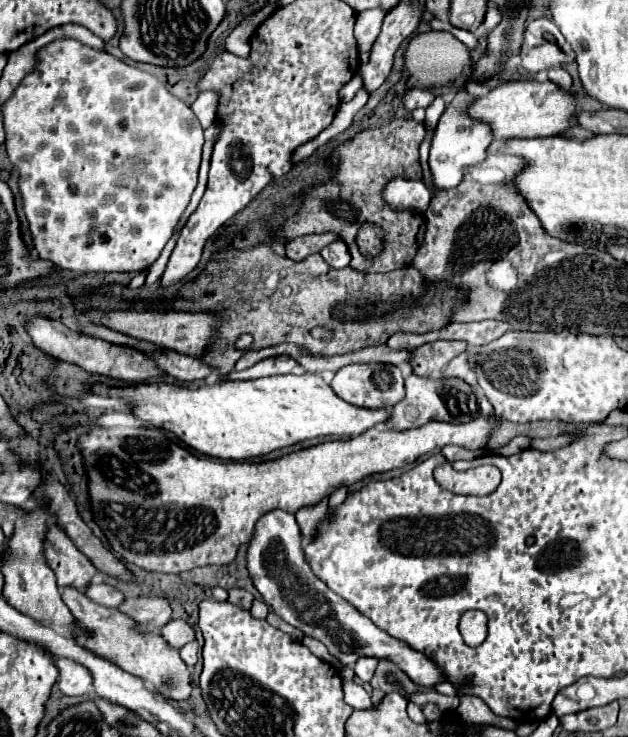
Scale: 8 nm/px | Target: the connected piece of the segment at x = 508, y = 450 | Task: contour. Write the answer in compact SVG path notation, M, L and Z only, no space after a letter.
M520 435L512 439L508 444L495 449L493 453L499 454L505 457L519 453L520 451L530 447L530 438L524 435Z

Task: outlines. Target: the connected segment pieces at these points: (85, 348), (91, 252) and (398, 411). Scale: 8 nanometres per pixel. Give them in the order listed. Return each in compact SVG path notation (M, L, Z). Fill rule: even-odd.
M32 315L26 319L26 333L32 339L32 343L42 349L44 353L66 361L66 363L74 363L78 367L82 367L88 373L100 373L106 377L114 377L114 379L122 379L126 383L144 383L146 379L152 377L160 377L162 371L154 365L154 361L146 359L142 353L138 353L136 349L124 349L120 345L112 345L108 341L96 339L96 337L88 337L82 335L78 331L68 329L62 321L52 319L48 315Z
M56 39L36 53L36 65L32 73L24 77L24 81L20 81L20 85L16 87L14 95L8 101L4 101L2 113L4 113L4 131L6 131L4 145L6 145L6 151L14 169L20 173L18 189L22 195L22 211L28 221L34 249L38 251L40 259L46 259L54 263L56 267L68 269L74 273L102 273L102 271L132 271L132 273L136 271L138 273L142 269L148 269L160 257L198 181L204 131L196 115L186 103L182 103L178 97L168 93L168 89L150 73L140 71L136 67L128 67L124 61L112 57L106 51L94 49L76 39ZM130 161L142 161L144 169L140 169L136 175L130 175L128 173Z
M410 375L406 379L406 397L392 407L392 413L386 421L388 429L408 431L412 427L420 427L428 421L446 421L446 423L468 423L476 417L494 417L494 409L490 401L484 397L480 387L470 387L460 379L430 379Z

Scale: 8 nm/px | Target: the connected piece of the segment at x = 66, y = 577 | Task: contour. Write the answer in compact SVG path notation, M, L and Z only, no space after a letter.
M48 525L46 529L44 557L48 561L48 567L56 573L60 587L70 585L78 591L84 591L96 573L96 567L88 561L88 557L84 557L72 545L66 533L56 525Z

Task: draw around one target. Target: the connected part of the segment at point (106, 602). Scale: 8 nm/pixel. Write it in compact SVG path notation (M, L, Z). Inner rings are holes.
M90 583L88 589L84 591L84 595L90 599L90 601L96 601L98 605L104 605L104 607L118 607L124 597L118 589L102 583L102 585L96 585L96 583Z

